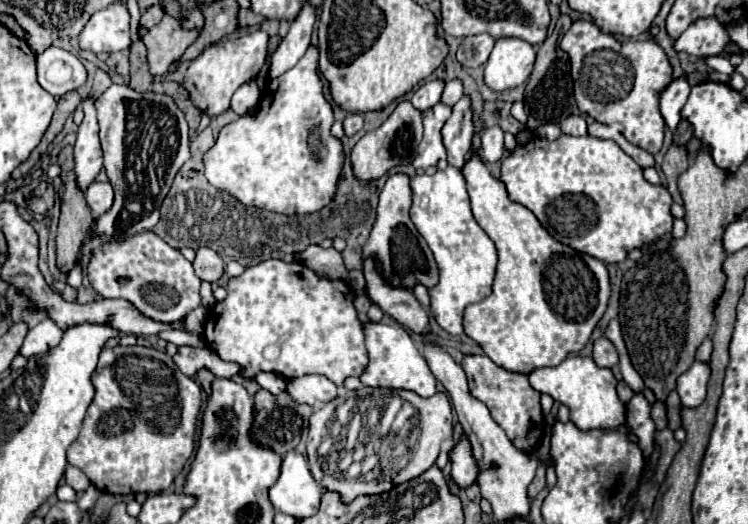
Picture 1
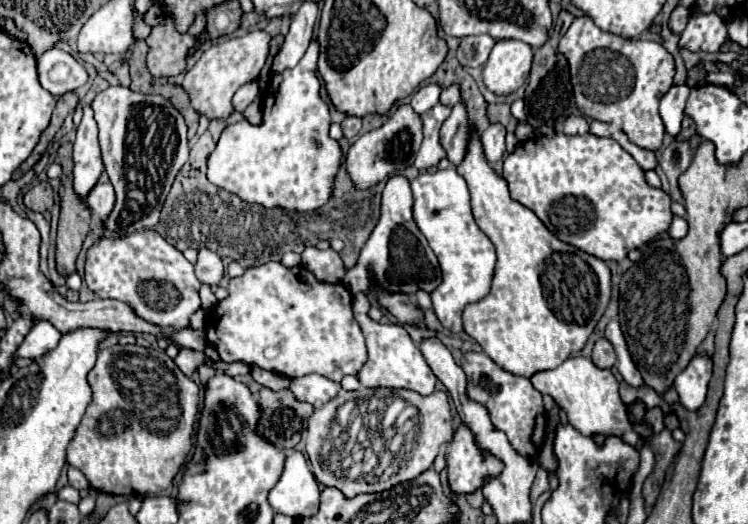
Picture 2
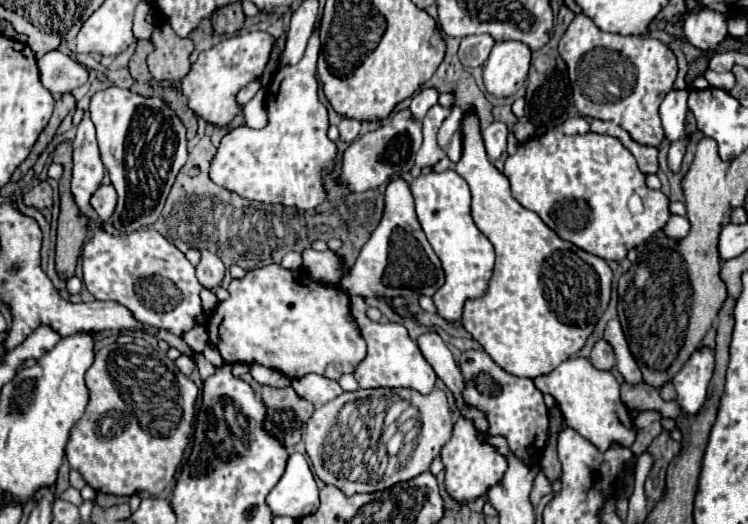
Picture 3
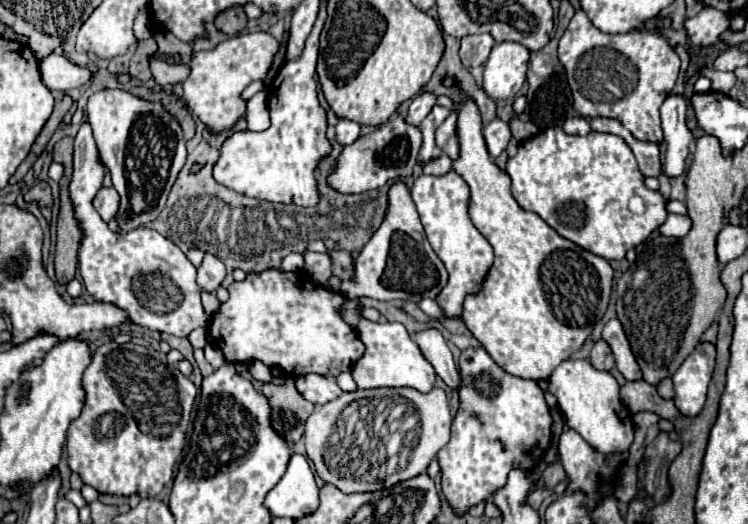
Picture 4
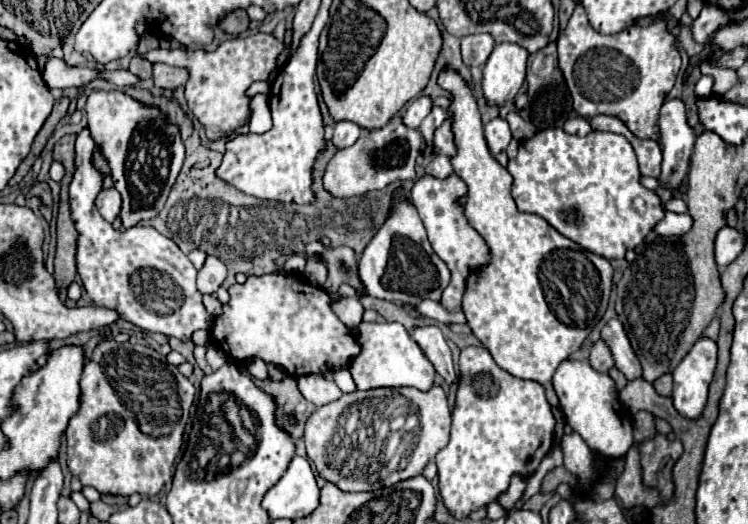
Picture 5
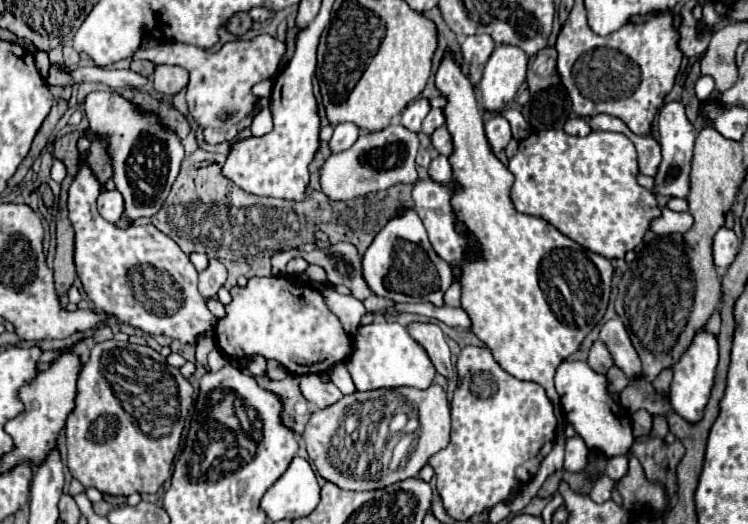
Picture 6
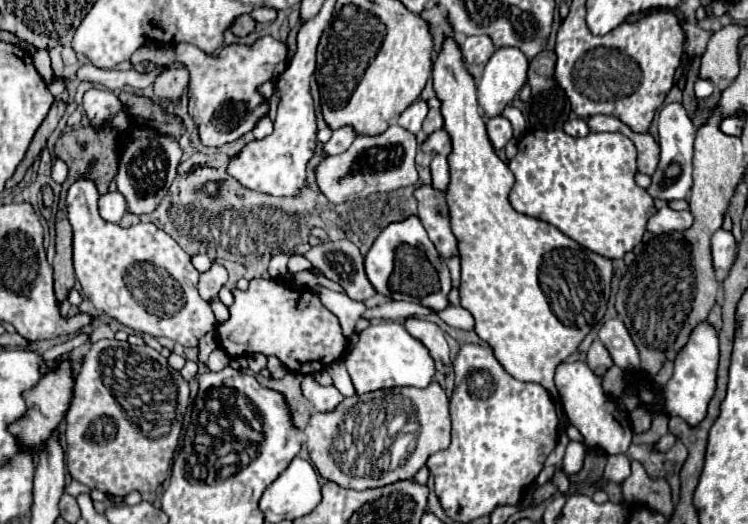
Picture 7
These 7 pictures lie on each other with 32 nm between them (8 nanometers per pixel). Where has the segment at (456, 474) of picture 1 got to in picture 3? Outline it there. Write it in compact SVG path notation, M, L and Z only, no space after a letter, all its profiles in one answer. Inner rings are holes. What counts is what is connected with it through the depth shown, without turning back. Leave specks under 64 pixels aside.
M462 422L454 424L450 442L442 448L442 462L446 470L446 488L452 498L458 502L470 502L476 496L482 496L494 482L504 476L506 460L492 446L484 444L480 434L474 430L462 430Z

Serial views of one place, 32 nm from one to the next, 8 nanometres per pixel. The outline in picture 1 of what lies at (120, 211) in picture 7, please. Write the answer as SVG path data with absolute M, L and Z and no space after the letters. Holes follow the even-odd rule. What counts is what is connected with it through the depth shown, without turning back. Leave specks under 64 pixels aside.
M96 180L86 190L86 202L88 202L94 216L104 214L112 206L112 200L114 200L114 192L112 192L110 182L98 182Z

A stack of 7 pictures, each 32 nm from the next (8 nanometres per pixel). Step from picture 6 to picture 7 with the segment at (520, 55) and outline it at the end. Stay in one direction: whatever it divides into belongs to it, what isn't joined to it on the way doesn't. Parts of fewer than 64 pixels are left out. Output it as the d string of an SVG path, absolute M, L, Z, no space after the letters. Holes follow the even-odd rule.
M498 48L488 60L478 84L478 102L486 118L502 114L526 84L528 58L518 48Z

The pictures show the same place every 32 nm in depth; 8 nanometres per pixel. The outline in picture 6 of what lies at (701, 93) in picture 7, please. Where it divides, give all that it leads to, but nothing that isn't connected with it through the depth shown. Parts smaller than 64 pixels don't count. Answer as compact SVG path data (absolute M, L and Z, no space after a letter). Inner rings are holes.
M702 76L696 82L696 96L698 96L698 100L708 100L712 90L714 90L714 80L710 76Z

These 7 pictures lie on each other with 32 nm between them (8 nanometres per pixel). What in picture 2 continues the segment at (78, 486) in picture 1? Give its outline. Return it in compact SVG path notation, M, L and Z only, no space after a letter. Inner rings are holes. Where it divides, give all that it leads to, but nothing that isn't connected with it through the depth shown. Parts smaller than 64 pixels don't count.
M72 466L68 468L68 484L74 486L76 490L86 490L86 488L90 488L86 476L84 476L78 468L72 468Z

